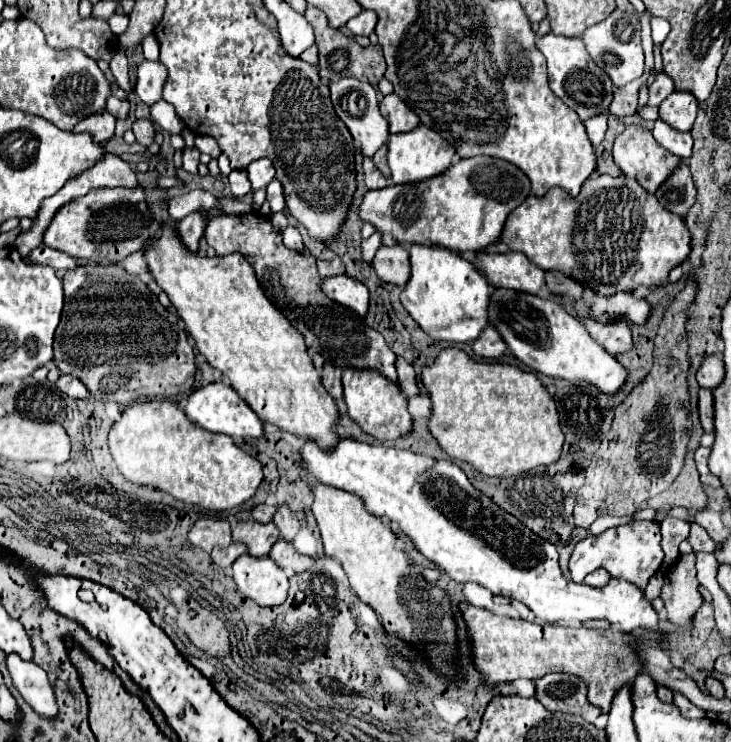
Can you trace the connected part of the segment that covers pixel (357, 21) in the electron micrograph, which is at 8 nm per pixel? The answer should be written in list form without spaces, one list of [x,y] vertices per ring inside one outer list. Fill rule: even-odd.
[[[362,11],[354,19],[350,19],[346,27],[352,31],[352,35],[370,35],[376,27],[376,21],[378,21],[378,15],[374,11]]]

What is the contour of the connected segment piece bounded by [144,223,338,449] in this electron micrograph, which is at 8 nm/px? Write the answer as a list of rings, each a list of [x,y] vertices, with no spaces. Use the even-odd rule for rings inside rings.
[[[164,223],[160,237],[156,237],[144,249],[144,259],[148,263],[148,271],[152,273],[154,281],[162,287],[162,291],[176,307],[180,319],[186,323],[186,331],[196,341],[196,349],[208,359],[208,363],[214,369],[222,371],[222,375],[240,393],[240,397],[246,399],[246,403],[258,413],[260,419],[266,419],[268,423],[278,425],[280,429],[286,429],[294,435],[314,439],[324,449],[330,449],[338,441],[336,433],[338,409],[334,399],[326,393],[326,389],[320,383],[318,371],[314,369],[306,353],[304,337],[266,299],[266,295],[258,285],[252,265],[240,253],[224,257],[218,255],[208,257],[202,253],[184,251],[184,243],[180,243],[176,227]]]

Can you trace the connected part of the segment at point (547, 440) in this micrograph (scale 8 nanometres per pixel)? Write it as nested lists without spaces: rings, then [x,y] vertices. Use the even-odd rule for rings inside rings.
[[[448,347],[440,351],[432,365],[422,369],[422,383],[432,399],[432,417],[428,429],[452,459],[466,461],[490,477],[508,477],[538,465],[552,465],[552,461],[562,455],[564,433],[560,431],[556,401],[536,373],[522,371],[514,365],[478,363],[462,349]]]

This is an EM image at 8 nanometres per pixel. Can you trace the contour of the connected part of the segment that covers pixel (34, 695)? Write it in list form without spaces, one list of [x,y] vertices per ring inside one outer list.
[[[6,655],[6,667],[12,677],[14,687],[24,697],[24,701],[42,717],[54,719],[56,699],[46,671],[34,661],[24,661],[20,655]]]

